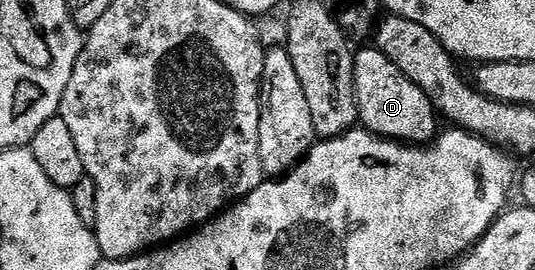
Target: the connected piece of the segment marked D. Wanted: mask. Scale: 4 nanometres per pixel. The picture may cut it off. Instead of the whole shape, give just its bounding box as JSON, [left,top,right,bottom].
[353,47,437,147]

